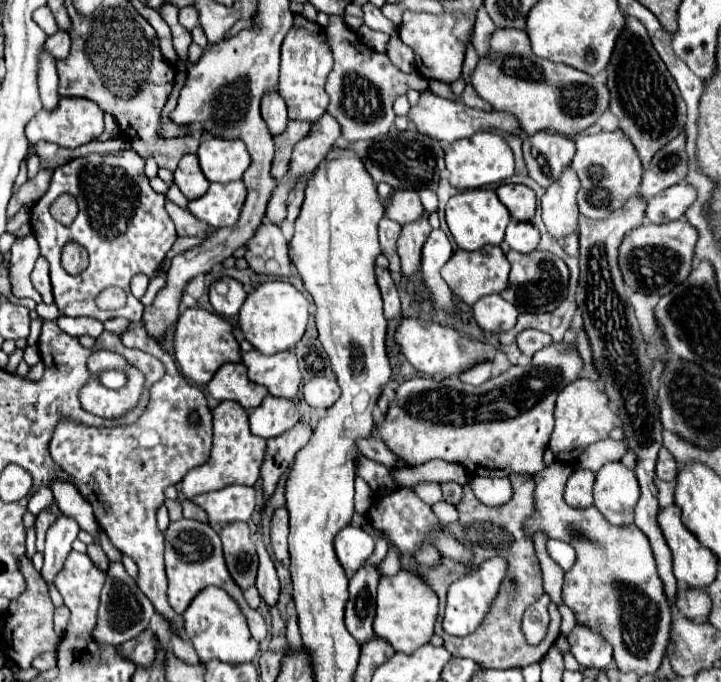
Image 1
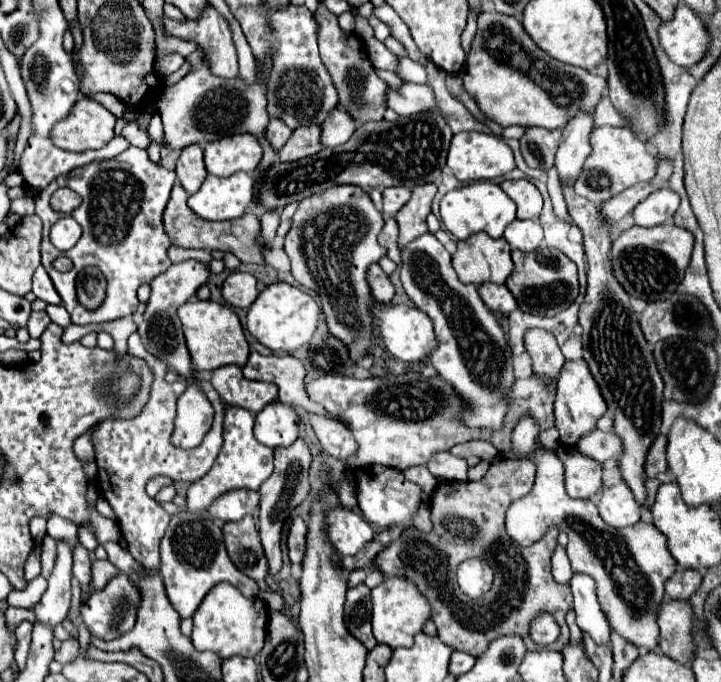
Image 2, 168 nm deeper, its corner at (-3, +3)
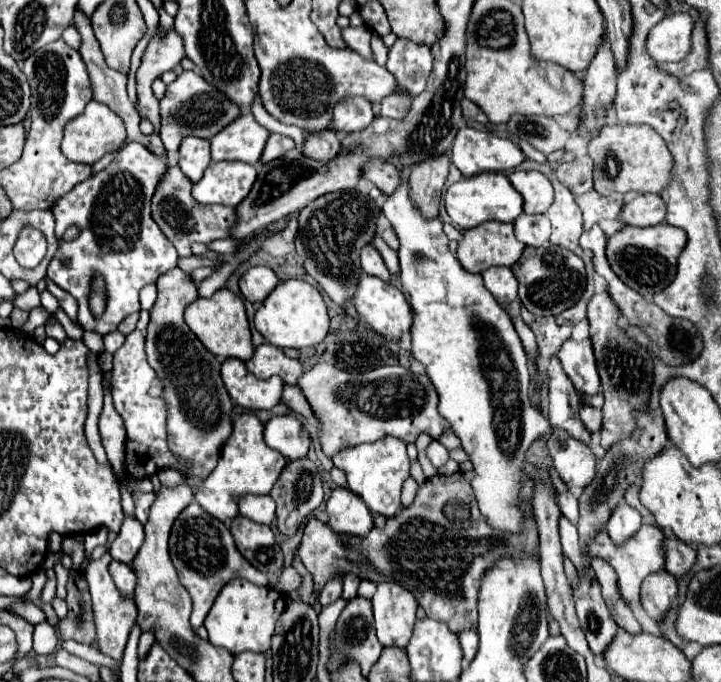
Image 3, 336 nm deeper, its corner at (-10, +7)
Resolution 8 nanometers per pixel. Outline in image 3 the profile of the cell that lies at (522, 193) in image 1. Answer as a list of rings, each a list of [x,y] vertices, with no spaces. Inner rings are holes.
[[[514,171],[510,177],[514,189],[524,197],[524,213],[544,213],[554,199],[548,177],[540,171]]]

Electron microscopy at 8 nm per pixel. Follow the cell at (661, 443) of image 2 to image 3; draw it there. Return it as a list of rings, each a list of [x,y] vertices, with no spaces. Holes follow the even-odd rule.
[[[640,411],[636,415],[638,419],[638,427],[634,431],[634,435],[630,439],[618,441],[614,447],[610,447],[606,451],[606,457],[600,459],[598,463],[598,473],[592,481],[592,485],[588,485],[582,495],[580,495],[580,521],[578,521],[578,533],[580,533],[580,545],[582,551],[586,555],[586,545],[590,543],[590,539],[594,537],[594,533],[606,525],[606,521],[610,519],[614,507],[618,503],[622,503],[622,495],[624,491],[638,481],[638,477],[642,475],[642,467],[644,463],[648,463],[654,455],[658,455],[658,451],[662,451],[668,445],[668,435],[666,435],[666,425],[664,425],[664,417],[654,413],[654,411]]]

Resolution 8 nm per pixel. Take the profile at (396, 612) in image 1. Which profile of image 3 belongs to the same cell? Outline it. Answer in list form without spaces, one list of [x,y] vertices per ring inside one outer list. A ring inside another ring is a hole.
[[[380,583],[372,597],[372,605],[380,643],[384,647],[406,647],[416,623],[418,601],[414,595],[400,583]]]

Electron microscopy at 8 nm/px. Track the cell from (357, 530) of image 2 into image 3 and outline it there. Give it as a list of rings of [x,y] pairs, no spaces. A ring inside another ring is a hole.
[[[334,489],[326,503],[326,511],[330,513],[328,525],[334,533],[366,537],[374,527],[368,507],[348,489]]]

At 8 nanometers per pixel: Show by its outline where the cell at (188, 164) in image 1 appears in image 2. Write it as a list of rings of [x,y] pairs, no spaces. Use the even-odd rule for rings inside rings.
[[[187,145],[179,159],[177,159],[177,177],[183,185],[183,189],[191,195],[199,191],[203,179],[207,177],[205,163],[203,163],[203,149],[199,145]]]

